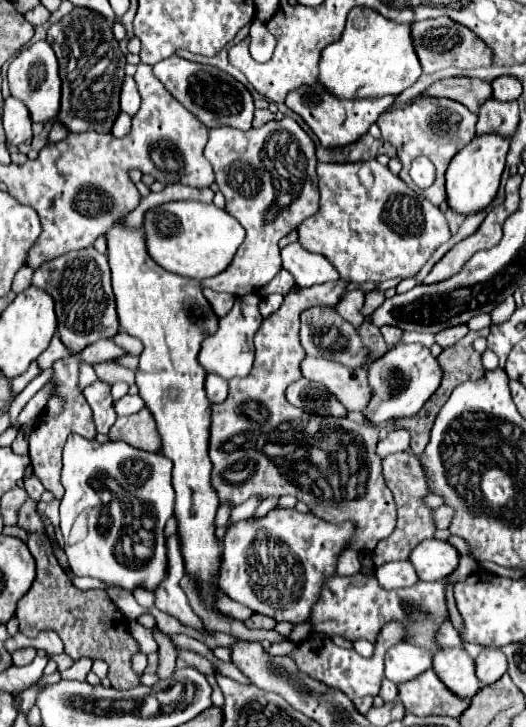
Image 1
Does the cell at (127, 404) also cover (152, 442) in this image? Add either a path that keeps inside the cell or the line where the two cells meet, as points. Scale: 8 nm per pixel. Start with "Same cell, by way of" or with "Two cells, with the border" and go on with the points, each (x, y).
Two cells, with the border (118, 417), (130, 416), (132, 413), (139, 412), (141, 408), (145, 407)

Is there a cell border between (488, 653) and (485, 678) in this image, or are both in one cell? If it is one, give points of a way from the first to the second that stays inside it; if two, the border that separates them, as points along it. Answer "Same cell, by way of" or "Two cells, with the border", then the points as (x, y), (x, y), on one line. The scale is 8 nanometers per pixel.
Same cell, by way of (493, 666)

